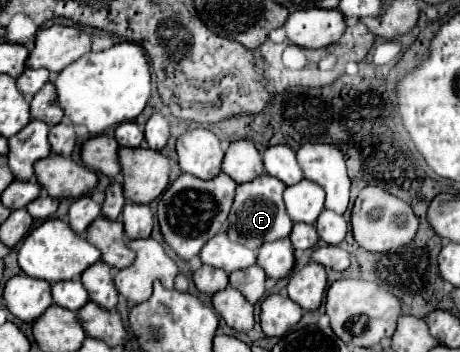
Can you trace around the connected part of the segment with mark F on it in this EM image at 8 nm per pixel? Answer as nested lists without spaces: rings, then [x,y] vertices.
[[[258,175],[258,179],[238,185],[238,191],[234,195],[234,203],[228,215],[230,239],[256,251],[266,241],[278,241],[278,239],[288,237],[294,223],[284,209],[284,201],[282,201],[284,189],[286,185],[280,179],[274,179],[272,175]]]

